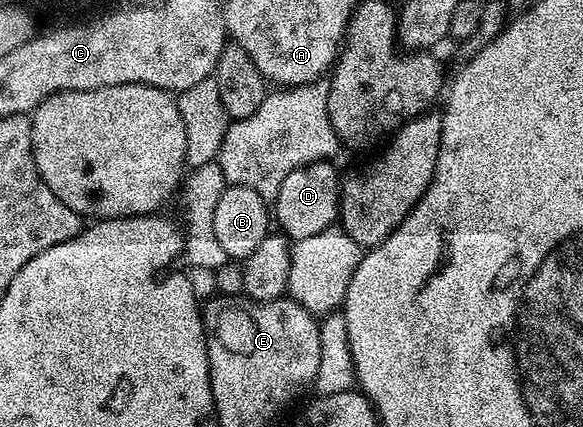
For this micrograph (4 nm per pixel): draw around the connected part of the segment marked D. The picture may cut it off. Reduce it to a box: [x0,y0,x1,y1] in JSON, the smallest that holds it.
[274,162,341,241]

